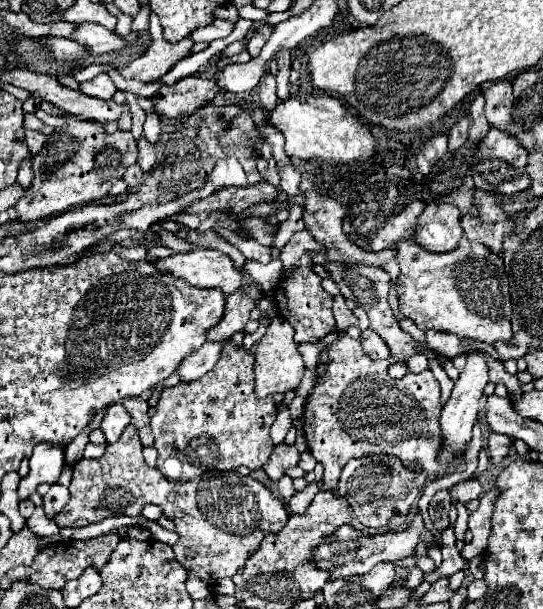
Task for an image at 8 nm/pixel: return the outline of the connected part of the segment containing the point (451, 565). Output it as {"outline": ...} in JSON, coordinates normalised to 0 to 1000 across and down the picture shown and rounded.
{"outline":[[[823,865],[816,872],[816,898],[812,898],[812,905],[816,905],[812,931],[805,938],[797,938],[797,947],[783,944],[783,951],[790,957],[801,957],[808,947],[831,947],[834,941],[856,934],[856,918],[845,911],[845,905],[838,898],[838,875],[834,875],[831,865]]]}

